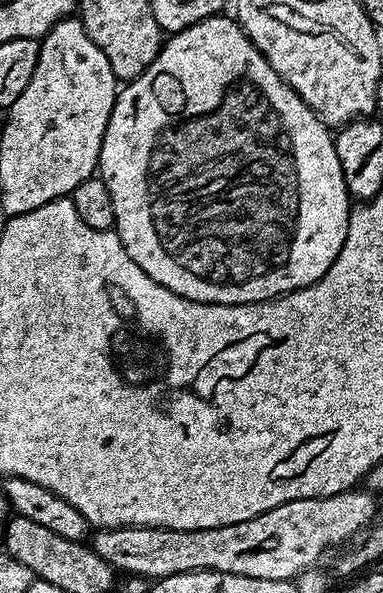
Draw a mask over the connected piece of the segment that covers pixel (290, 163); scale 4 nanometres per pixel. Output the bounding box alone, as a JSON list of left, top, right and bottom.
[99,16,351,305]

